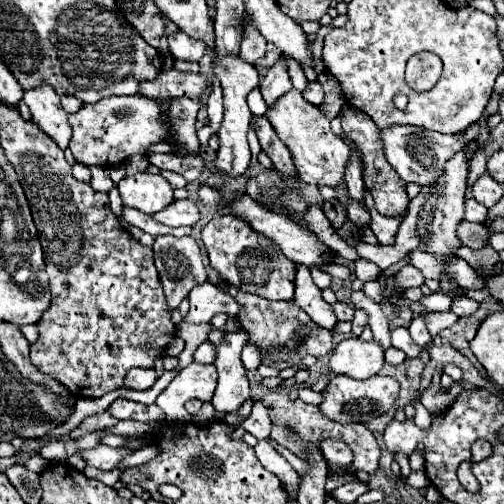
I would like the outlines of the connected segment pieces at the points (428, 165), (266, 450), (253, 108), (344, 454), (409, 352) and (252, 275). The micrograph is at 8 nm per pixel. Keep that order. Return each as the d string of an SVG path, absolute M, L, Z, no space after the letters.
M480 121L470 125L462 137L458 135L440 135L432 131L420 131L420 127L386 127L382 129L382 141L388 163L394 167L394 171L400 175L406 183L416 183L420 187L434 185L438 177L444 173L444 163L458 153L466 143L476 141L480 135Z
M260 441L256 445L256 455L258 455L260 463L264 465L264 469L268 469L270 473L278 475L278 479L284 485L284 489L288 493L296 495L296 485L300 485L300 475L292 469L292 465L268 441Z
M256 87L249 93L247 103L253 116L266 115L267 106L262 97L259 87Z
M324 439L320 443L320 451L326 459L326 463L330 465L330 475L332 473L338 473L338 475L344 475L346 469L352 465L352 449L340 441L340 439Z
M400 327L400 329L394 329L394 331L392 331L392 347L396 347L396 349L404 351L404 353L406 353L406 357L410 357L410 359L418 357L418 355L420 355L420 351L422 351L422 347L418 347L418 345L412 341L412 337L410 337L408 329L404 329L404 327Z
M220 213L202 229L202 243L208 251L210 265L220 273L224 281L238 287L244 293L254 293L272 301L290 301L294 297L296 263L284 257L278 245L266 235L256 233L244 219Z

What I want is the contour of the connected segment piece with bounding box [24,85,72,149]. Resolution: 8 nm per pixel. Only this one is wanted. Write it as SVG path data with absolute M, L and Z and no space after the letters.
M40 85L38 89L24 93L24 103L32 113L32 123L40 127L60 149L66 149L72 137L72 127L68 123L68 113L60 105L60 97L50 85Z

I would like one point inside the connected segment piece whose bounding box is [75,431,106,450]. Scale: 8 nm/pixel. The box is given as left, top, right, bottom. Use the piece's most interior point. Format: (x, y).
(91, 440)

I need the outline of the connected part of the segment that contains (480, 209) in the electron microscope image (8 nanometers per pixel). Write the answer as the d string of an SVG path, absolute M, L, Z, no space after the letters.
M466 199L466 211L464 211L464 219L472 221L472 223L484 223L488 217L488 209L480 203L476 203L474 199Z

